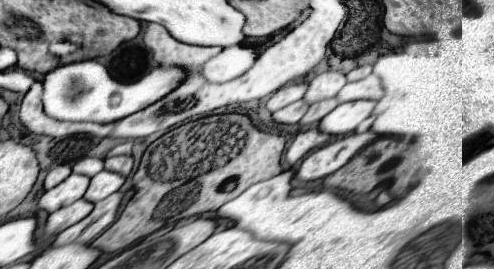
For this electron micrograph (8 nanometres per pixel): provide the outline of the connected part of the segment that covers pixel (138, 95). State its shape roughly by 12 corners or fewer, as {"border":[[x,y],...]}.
{"border":[[97,60],[45,74],[43,106],[57,120],[109,122],[181,82],[153,68],[119,82]]}

